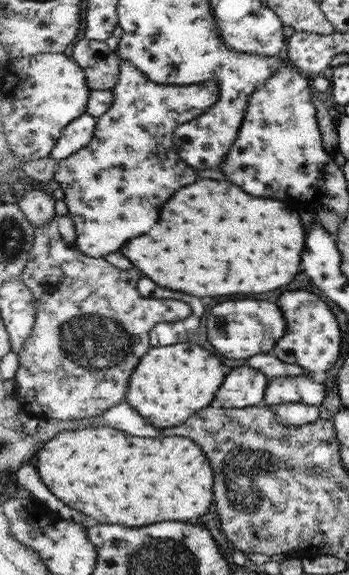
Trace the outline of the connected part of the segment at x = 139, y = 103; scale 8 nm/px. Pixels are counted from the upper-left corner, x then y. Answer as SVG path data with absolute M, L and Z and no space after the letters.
M122 60L122 76L114 89L114 107L99 118L94 140L81 152L61 160L56 181L66 193L70 216L76 221L79 246L93 257L121 252L135 237L149 233L161 215L165 203L183 187L199 181L199 171L181 158L175 149L175 131L182 123L198 119L210 107L222 100L222 87L216 81L188 86L172 86L151 81L135 63Z

